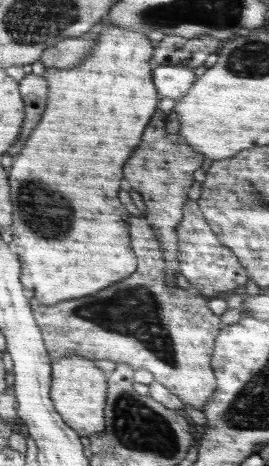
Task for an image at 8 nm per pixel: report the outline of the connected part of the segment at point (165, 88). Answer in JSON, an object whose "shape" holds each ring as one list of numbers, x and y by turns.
{"shape":[[160,65,156,67,156,85,160,99,177,100,195,83,197,78,194,69,184,65]]}

